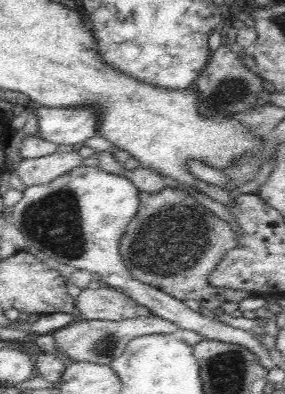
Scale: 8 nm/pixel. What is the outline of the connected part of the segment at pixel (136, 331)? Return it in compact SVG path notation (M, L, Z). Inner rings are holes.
M158 315L150 317L135 317L124 321L106 320L75 320L70 325L54 331L55 348L65 357L73 361L87 361L96 364L111 365L115 358L123 355L127 345L136 338L152 334L166 334L177 330L177 325L167 321Z

